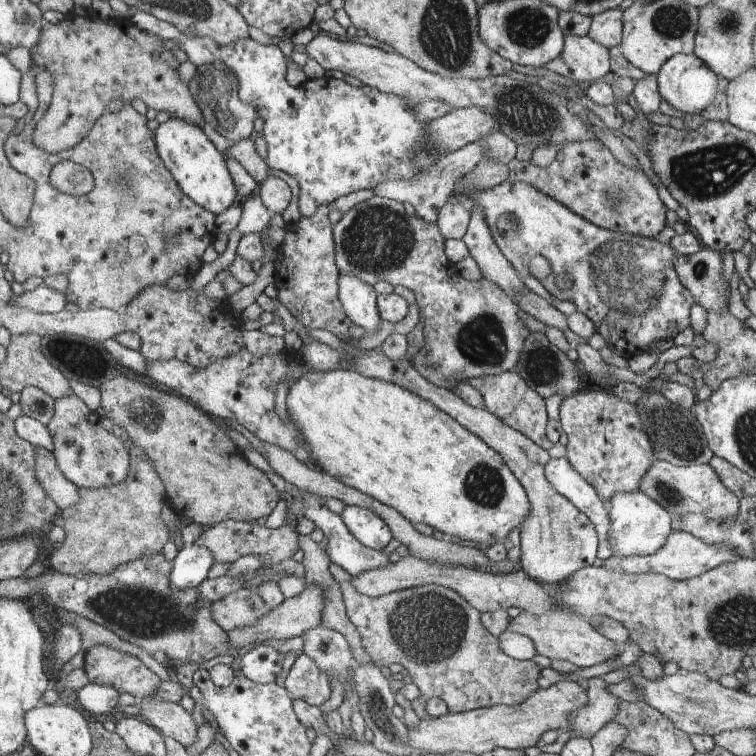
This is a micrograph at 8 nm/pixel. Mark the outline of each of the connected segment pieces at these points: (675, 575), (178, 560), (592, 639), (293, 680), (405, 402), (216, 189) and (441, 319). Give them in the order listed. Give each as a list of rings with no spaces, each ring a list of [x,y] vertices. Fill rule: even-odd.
[[[674,531],[668,535],[666,542],[651,555],[632,555],[627,557],[612,555],[603,562],[602,567],[606,570],[631,575],[658,573],[674,581],[683,581],[699,577],[700,574],[704,574],[718,565],[734,561],[737,558],[735,551],[726,545],[709,545],[690,533]]]
[[[183,545],[173,560],[169,581],[172,587],[187,589],[199,587],[207,578],[210,567],[216,562],[211,550],[204,545]]]
[[[554,610],[541,615],[522,611],[519,616],[512,618],[508,630],[531,638],[542,656],[552,660],[569,660],[579,667],[591,667],[609,661],[621,652],[621,647],[598,632],[588,619],[569,611]]]
[[[306,653],[298,654],[287,679],[285,689],[292,700],[304,699],[319,707],[330,698],[330,678]]]
[[[338,368],[325,371],[312,369],[309,373],[292,382],[286,397],[286,406],[290,420],[293,421],[303,436],[303,442],[307,443],[305,448],[308,450],[313,465],[322,468],[332,478],[343,482],[346,486],[355,488],[394,508],[413,525],[422,522],[422,524],[428,524],[428,526],[432,526],[440,532],[451,534],[452,537],[480,542],[480,544],[485,544],[489,548],[497,543],[496,540],[508,536],[508,532],[512,528],[520,528],[522,520],[525,520],[530,514],[531,503],[527,497],[526,488],[515,477],[515,474],[497,451],[489,447],[477,435],[466,430],[460,422],[452,418],[452,415],[440,410],[440,407],[437,407],[435,403],[399,387],[396,383],[373,379],[352,369]]]
[[[170,116],[166,122],[158,125],[156,142],[159,146],[160,158],[188,198],[217,216],[234,204],[236,185],[226,168],[226,160],[196,123]]]
[[[374,195],[370,200],[358,203],[342,214],[334,226],[336,262],[340,273],[357,276],[371,285],[380,282],[380,279],[391,280],[395,285],[406,286],[414,292],[419,318],[424,324],[425,341],[423,348],[411,359],[411,363],[425,379],[436,386],[450,390],[448,386],[451,377],[460,375],[464,380],[468,380],[516,369],[523,346],[530,336],[529,330],[518,317],[519,305],[501,287],[484,277],[478,281],[460,280],[462,286],[458,288],[458,282],[452,280],[450,274],[450,266],[453,264],[448,264],[444,237],[437,223],[416,220],[424,222],[424,226],[412,226],[408,224],[408,218],[404,210],[400,210],[400,205],[394,204],[393,199],[385,200]]]

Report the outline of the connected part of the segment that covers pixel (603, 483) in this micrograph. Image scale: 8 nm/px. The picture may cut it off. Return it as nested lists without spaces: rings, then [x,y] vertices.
[[[593,386],[587,392],[576,392],[563,398],[559,406],[559,421],[563,430],[559,443],[566,445],[567,461],[596,489],[604,502],[608,503],[613,494],[639,490],[640,479],[656,458],[653,446],[641,429],[636,403],[615,397],[608,389]]]

